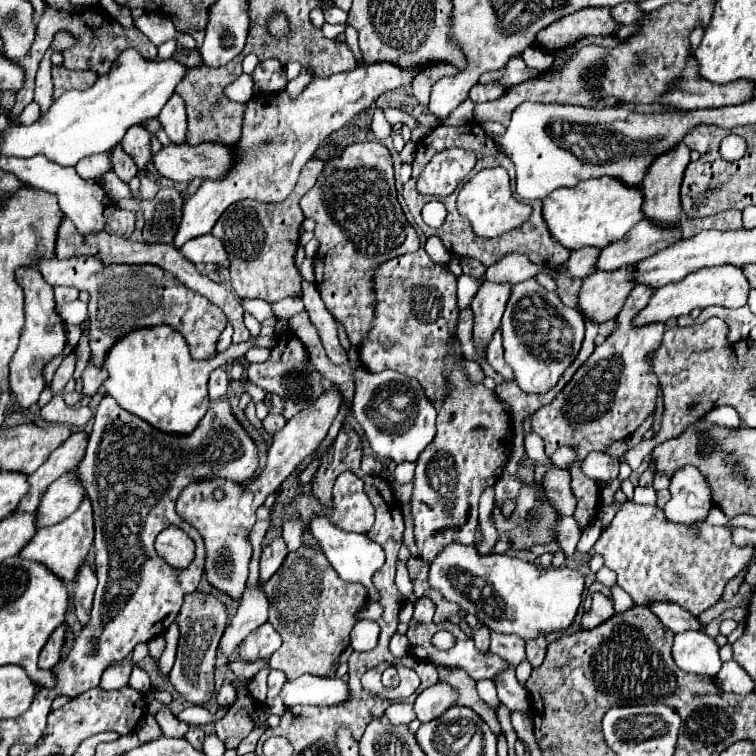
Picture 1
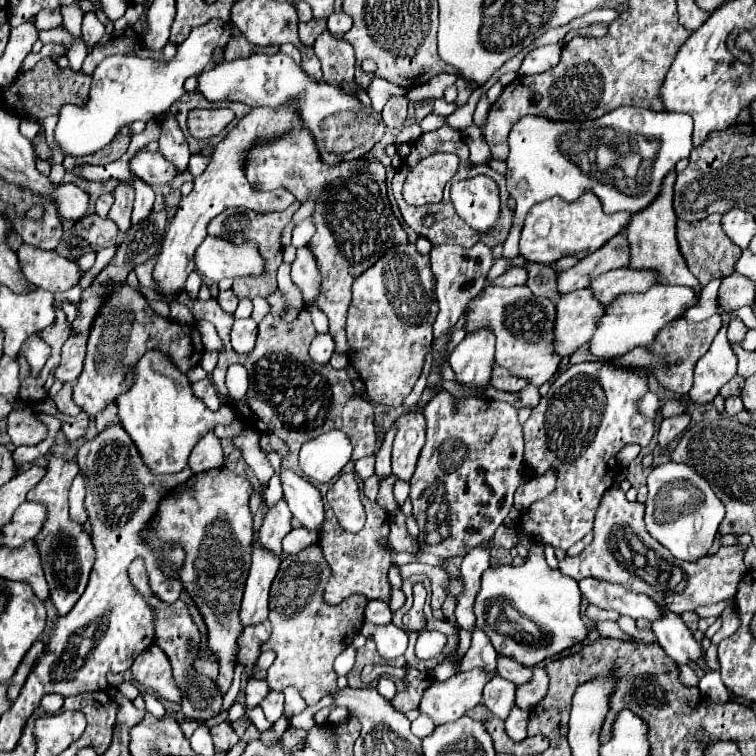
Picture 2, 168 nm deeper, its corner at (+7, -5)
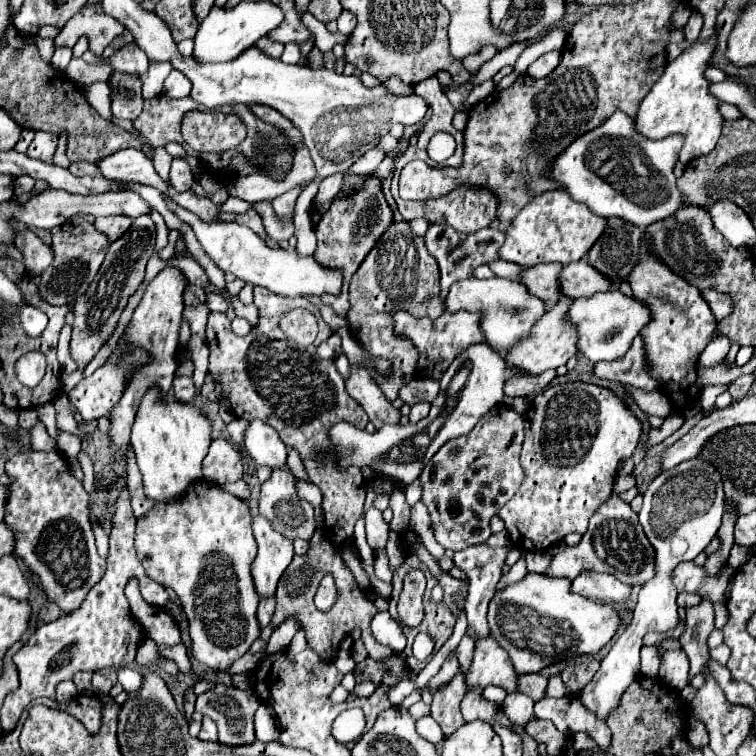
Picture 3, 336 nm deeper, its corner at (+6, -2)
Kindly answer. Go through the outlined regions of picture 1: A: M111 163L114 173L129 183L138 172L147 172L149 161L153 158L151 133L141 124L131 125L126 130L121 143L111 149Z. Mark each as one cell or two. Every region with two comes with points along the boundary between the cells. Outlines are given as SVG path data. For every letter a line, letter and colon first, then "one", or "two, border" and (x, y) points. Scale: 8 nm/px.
A: two, border (120, 143), (130, 157), (139, 171)

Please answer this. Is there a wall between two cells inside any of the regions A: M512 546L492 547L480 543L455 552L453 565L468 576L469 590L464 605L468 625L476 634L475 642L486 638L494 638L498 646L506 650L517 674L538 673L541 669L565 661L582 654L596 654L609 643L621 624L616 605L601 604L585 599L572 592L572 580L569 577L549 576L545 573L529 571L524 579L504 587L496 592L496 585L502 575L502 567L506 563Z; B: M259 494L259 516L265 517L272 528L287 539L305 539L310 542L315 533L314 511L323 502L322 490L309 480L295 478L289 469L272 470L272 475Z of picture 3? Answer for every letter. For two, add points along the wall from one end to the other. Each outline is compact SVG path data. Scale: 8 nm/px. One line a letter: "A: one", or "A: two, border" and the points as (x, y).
A: two, border (495, 591), (488, 601), (486, 609), (486, 620), (490, 627), (491, 637)
B: two, border (295, 478), (292, 481), (295, 494), (314, 509)

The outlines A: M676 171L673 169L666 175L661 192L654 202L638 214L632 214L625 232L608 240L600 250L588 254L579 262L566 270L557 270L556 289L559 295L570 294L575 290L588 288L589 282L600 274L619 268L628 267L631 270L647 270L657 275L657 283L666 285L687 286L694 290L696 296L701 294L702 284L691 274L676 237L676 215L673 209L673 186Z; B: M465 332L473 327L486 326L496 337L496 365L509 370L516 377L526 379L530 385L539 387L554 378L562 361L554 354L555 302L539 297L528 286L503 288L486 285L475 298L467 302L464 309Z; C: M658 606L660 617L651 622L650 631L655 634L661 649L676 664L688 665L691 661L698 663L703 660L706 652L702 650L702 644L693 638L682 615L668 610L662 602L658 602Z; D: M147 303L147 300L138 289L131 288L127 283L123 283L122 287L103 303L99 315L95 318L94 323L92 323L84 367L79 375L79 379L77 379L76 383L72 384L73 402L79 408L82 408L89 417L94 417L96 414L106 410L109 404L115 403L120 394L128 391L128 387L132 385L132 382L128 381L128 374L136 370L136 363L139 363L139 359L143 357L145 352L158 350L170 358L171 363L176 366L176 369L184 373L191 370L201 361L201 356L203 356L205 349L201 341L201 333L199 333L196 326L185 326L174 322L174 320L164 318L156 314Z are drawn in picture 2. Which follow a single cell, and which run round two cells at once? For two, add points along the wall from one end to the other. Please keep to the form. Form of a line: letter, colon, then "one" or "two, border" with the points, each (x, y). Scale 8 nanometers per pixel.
A: two, border (625, 232), (625, 237), (628, 241), (628, 266)
B: one
C: one
D: one

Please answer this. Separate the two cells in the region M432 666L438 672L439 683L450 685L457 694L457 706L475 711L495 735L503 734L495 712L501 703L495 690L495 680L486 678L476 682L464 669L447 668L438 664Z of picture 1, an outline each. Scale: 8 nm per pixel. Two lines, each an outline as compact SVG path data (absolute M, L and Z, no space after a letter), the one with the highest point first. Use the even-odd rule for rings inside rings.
M438 664L432 665L438 672L439 683L446 683L457 694L457 706L464 706L475 711L485 721L495 735L502 735L502 727L496 718L495 709L480 699L477 693L477 682L461 668L447 668Z
M486 678L477 681L477 693L480 699L488 704L492 709L496 710L501 701L499 701L499 697L497 696L495 685L496 682L492 679Z

